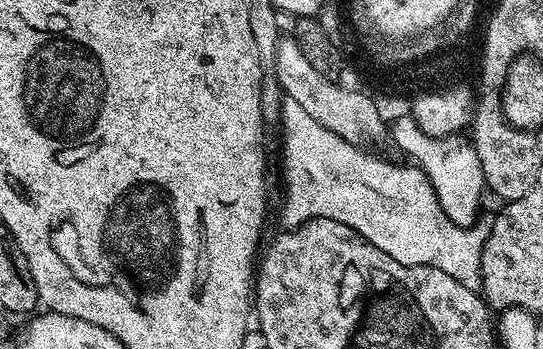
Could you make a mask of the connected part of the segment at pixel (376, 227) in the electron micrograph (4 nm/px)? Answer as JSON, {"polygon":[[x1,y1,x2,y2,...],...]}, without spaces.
{"polygon":[[284,98,280,105,278,130,283,130,283,208,279,211,279,227,290,229,300,227,310,219,341,221,349,229,357,229,369,245,377,245,381,253,389,253,393,261,401,261,406,267,432,267,449,273,453,281,461,281,465,289,478,292,481,287,481,253,491,232,491,219,480,218,470,227,459,227,441,209,437,193,427,180,427,174,417,165,394,167,383,159,366,155,362,146,337,137,325,125,313,121,297,101]]}

